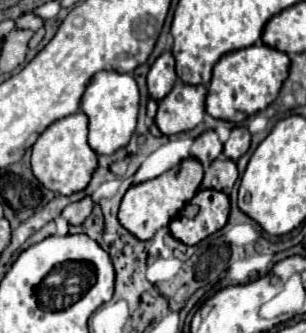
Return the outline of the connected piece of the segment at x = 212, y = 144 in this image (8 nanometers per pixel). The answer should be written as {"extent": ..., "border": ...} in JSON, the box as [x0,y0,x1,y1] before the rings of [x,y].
{"extent":[190,131,224,167],"border":[[[204,131],[200,137],[194,139],[194,145],[190,149],[190,155],[198,159],[204,167],[208,167],[216,157],[222,155],[224,145],[220,143],[216,131]]]}

